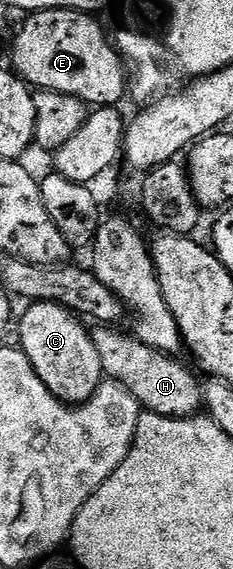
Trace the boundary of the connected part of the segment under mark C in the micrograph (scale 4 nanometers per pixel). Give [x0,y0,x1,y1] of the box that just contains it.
[16,302,104,405]

